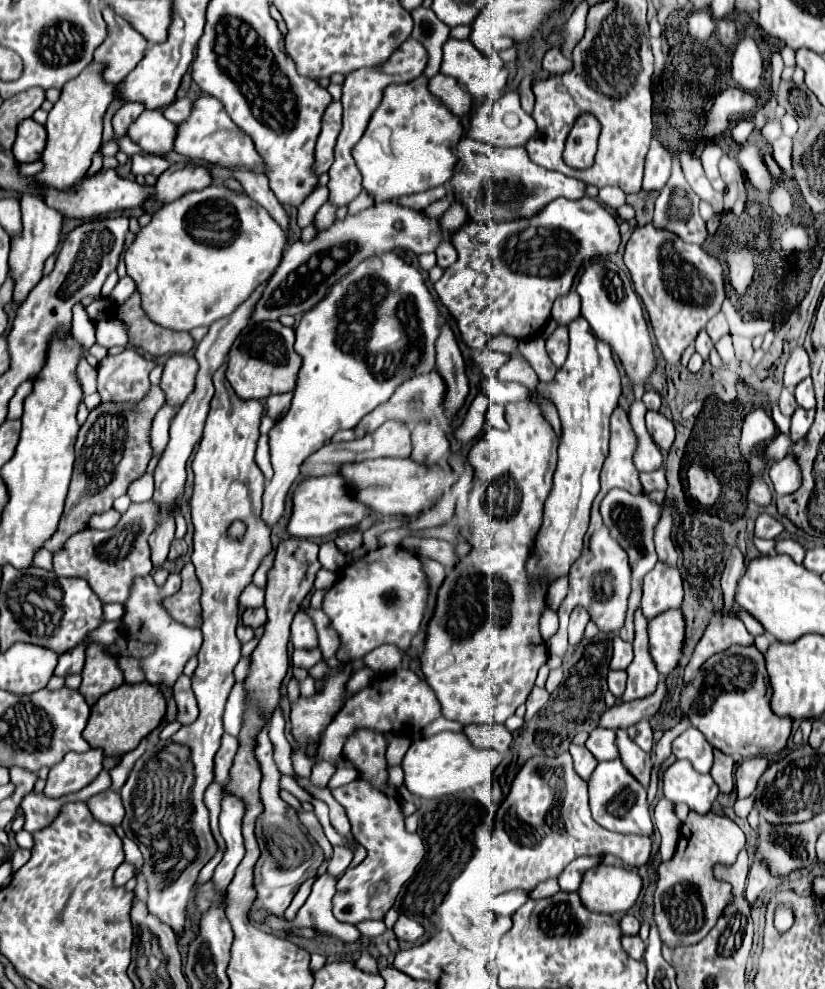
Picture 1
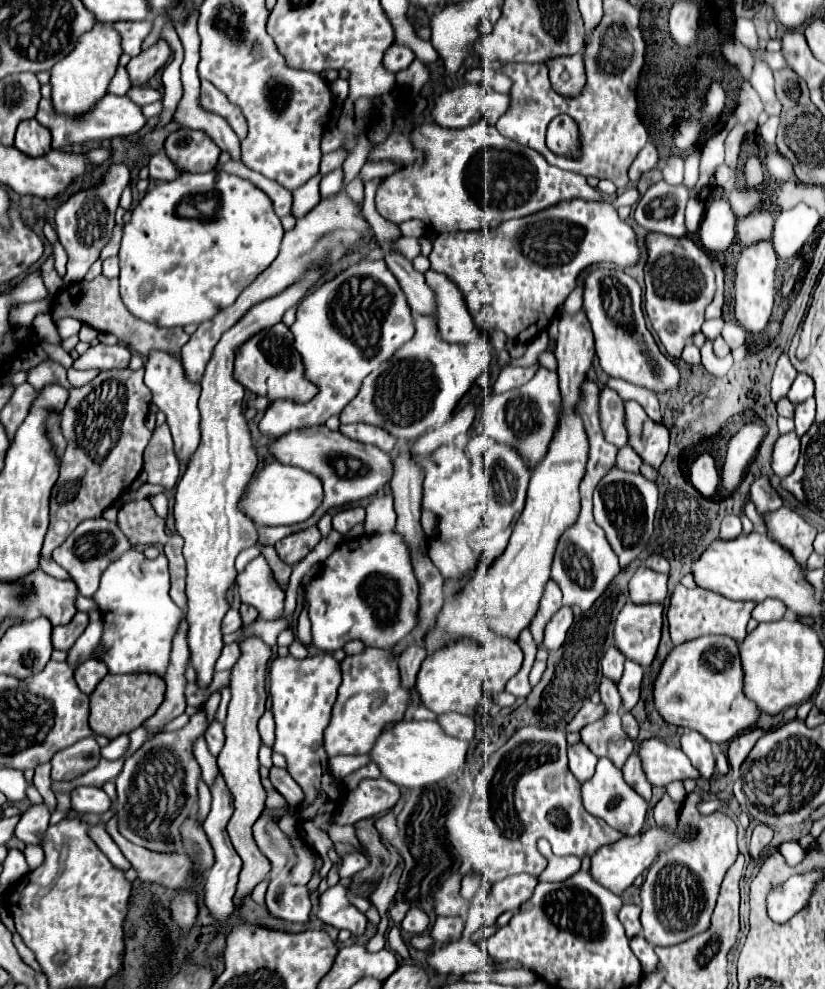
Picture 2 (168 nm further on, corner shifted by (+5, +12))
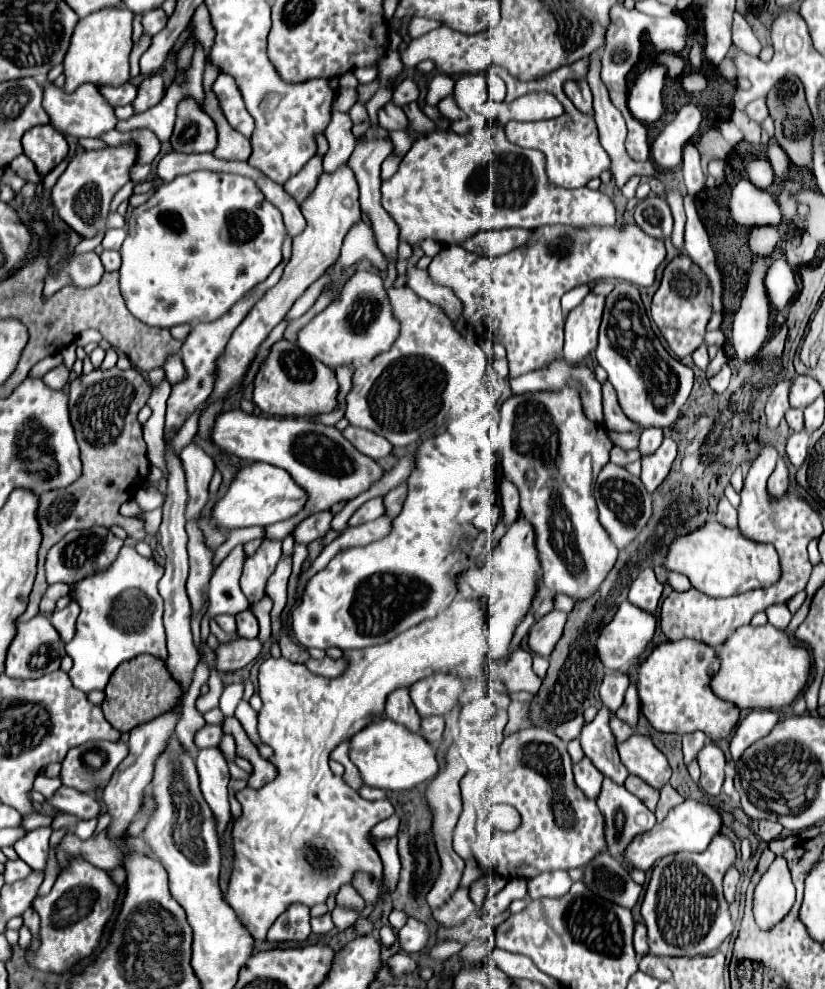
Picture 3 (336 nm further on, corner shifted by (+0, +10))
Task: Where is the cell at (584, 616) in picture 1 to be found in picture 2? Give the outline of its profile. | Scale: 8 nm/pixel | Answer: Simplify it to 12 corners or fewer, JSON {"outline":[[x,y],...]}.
{"outline":[[563,606],[547,622],[545,650],[559,650],[573,624],[571,608]]}

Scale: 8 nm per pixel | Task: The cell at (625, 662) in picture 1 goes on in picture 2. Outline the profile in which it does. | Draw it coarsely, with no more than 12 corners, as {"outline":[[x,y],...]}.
{"outline":[[609,648],[601,660],[603,676],[621,680],[625,656]]}

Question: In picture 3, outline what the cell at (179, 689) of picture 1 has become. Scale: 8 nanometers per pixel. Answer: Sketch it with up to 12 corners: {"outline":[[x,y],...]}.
{"outline":[[258,638],[219,642],[218,669],[234,674],[262,650]]}

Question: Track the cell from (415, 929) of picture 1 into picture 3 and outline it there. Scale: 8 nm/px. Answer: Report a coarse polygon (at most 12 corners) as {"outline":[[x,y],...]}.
{"outline":[[408,918],[398,930],[406,952],[420,952],[430,938],[428,924]]}

